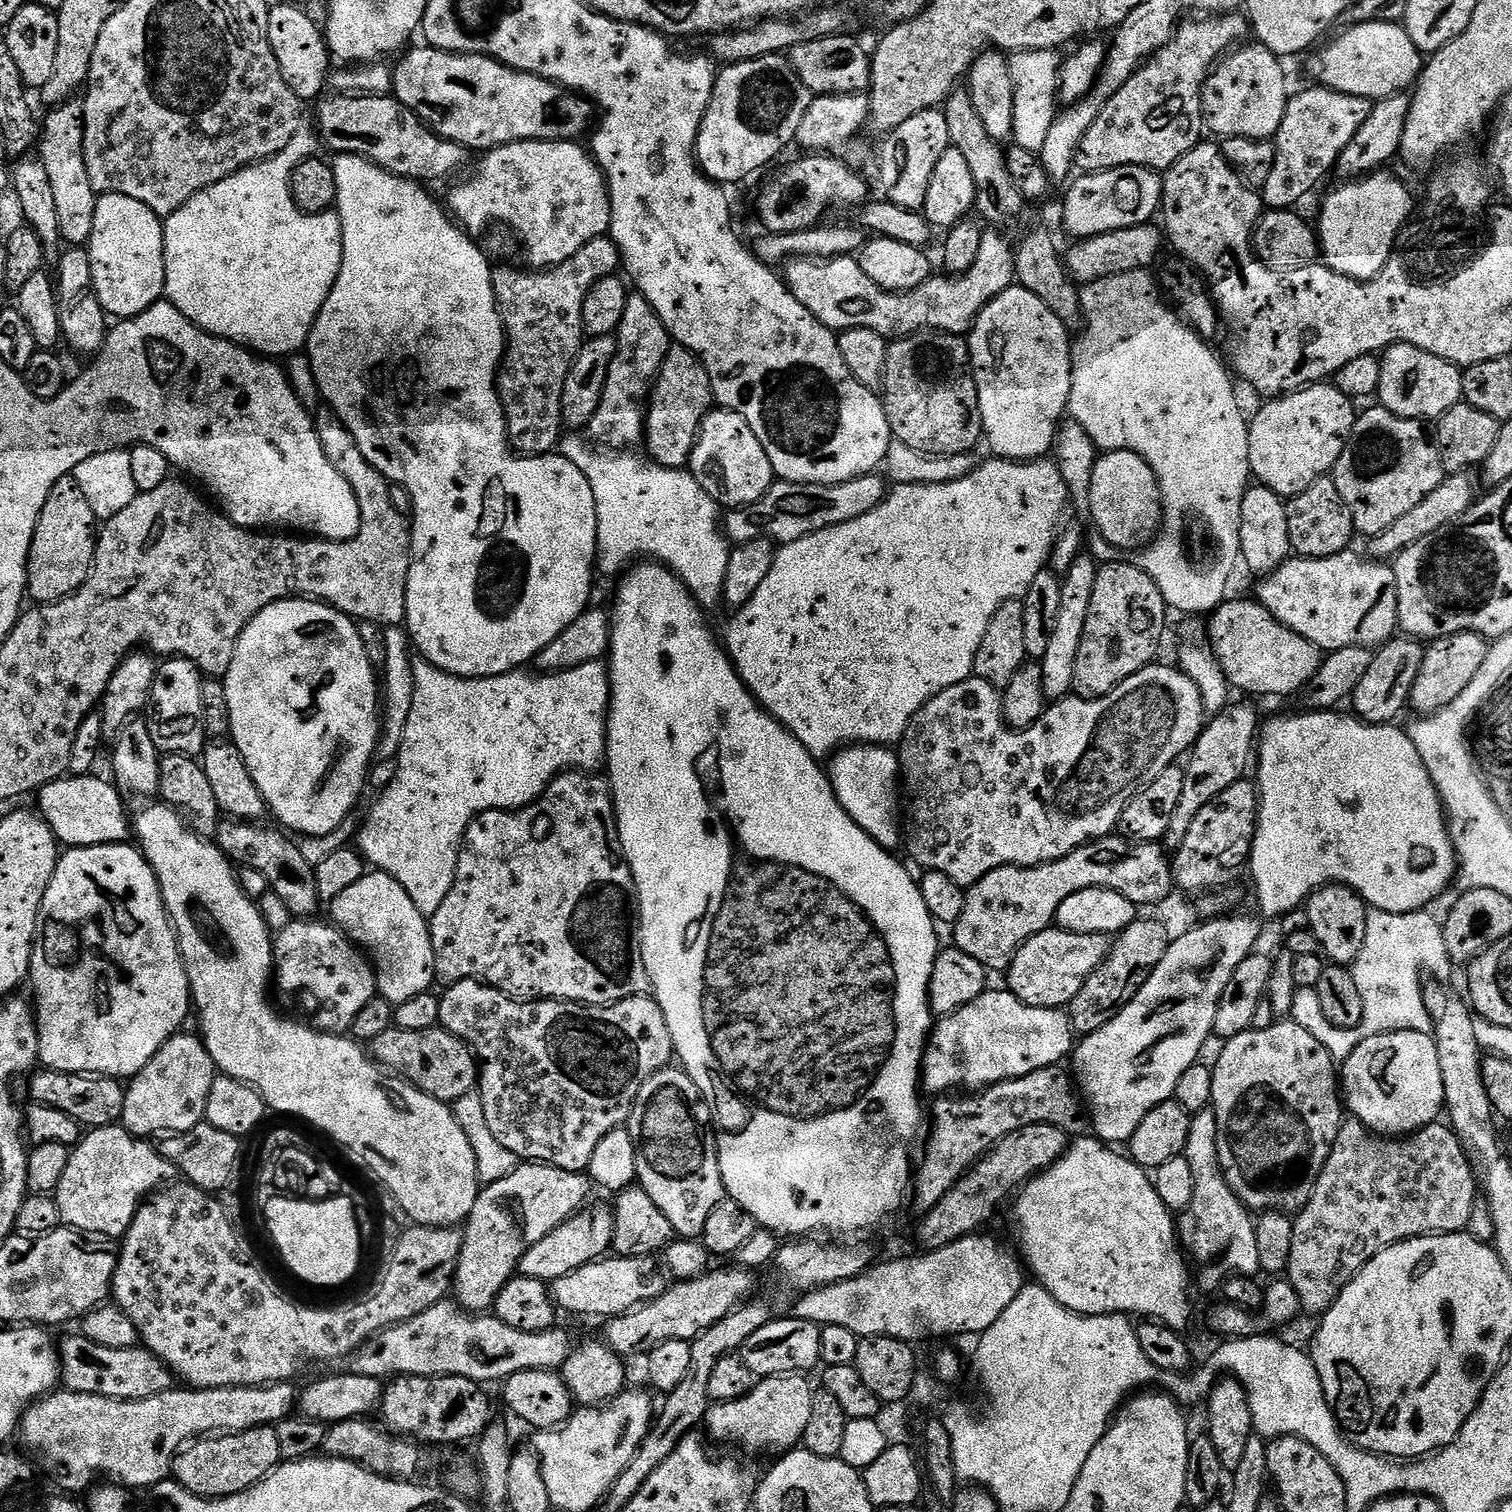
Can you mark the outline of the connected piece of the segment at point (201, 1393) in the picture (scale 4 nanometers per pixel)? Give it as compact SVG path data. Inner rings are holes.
M281 1382L233 1388L176 1386L170 1392L141 1400L115 1400L98 1394L57 1390L31 1404L20 1417L18 1440L20 1436L24 1443L23 1451L37 1465L44 1464L45 1470L65 1488L61 1488L65 1493L87 1493L97 1483L96 1476L109 1476L112 1479L109 1481L129 1490L147 1490L172 1476L172 1461L176 1459L181 1446L209 1434L245 1432L275 1426L289 1419L298 1408L298 1388L294 1385L292 1382Z

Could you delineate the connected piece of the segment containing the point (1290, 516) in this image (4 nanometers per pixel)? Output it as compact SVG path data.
M1330 478L1316 480L1302 494L1291 497L1285 503L1286 526L1290 530L1292 552L1297 557L1330 558L1339 552L1347 552L1353 547L1352 536L1357 535L1354 518L1338 494L1338 486Z

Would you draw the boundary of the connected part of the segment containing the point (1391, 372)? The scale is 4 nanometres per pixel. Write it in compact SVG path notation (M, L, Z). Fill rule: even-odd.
M1392 344L1384 349L1380 356L1378 400L1386 410L1390 410L1395 416L1401 416L1407 420L1432 422L1443 412L1450 410L1450 406L1461 403L1463 394L1464 374L1461 365L1446 362L1434 354L1426 354L1426 350L1418 350L1418 346L1410 346L1409 344Z

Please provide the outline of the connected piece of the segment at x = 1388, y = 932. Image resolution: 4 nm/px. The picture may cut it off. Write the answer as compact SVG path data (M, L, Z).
M1369 909L1367 916L1366 939L1351 974L1361 991L1363 1014L1357 1028L1336 1028L1326 1022L1322 1006L1318 1006L1315 991L1299 989L1294 994L1291 1019L1298 1026L1310 1030L1322 1046L1326 1046L1332 1059L1343 1062L1364 1040L1381 1036L1388 1032L1418 1032L1430 1034L1434 1025L1429 1011L1425 1008L1424 980L1420 978L1421 968L1426 969L1441 982L1451 981L1454 965L1446 950L1444 929L1429 911L1390 914L1388 911Z

